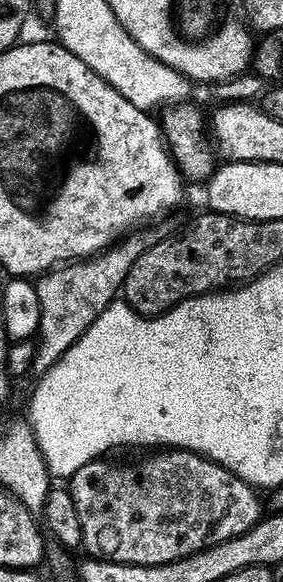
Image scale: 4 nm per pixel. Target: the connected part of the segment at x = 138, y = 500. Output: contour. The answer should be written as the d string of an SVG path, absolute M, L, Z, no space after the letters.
M175 448L169 449L167 452L156 452L153 458L148 458L145 462L140 462L137 466L111 466L108 460L97 460L86 464L79 470L77 474L70 480L70 493L72 499L74 500L74 508L78 508L78 520L82 520L82 532L84 533L84 545L83 549L85 551L89 550L87 553L91 557L101 559L106 562L117 562L118 564L130 564L131 566L165 566L171 562L183 562L185 558L191 558L193 554L200 554L204 550L211 550L214 546L223 546L225 542L233 542L235 538L240 538L243 534L248 534L255 528L258 523L264 521L266 517L266 511L264 511L264 506L260 503L261 495L249 484L246 480L242 480L234 472L230 472L225 466L220 466L216 462L211 462L210 459L204 457L202 454L194 454L191 450L177 450Z

